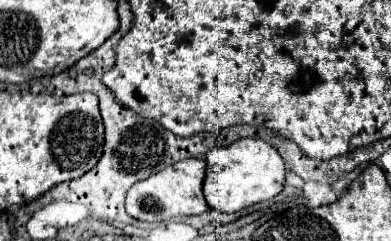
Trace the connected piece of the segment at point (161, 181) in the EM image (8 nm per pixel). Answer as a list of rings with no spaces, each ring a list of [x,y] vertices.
[[[185,159],[179,161],[155,175],[151,175],[145,181],[135,183],[125,199],[127,213],[133,219],[139,221],[149,221],[149,223],[159,223],[167,221],[173,217],[185,217],[185,215],[201,215],[209,209],[205,203],[201,183],[205,181],[205,159]]]

